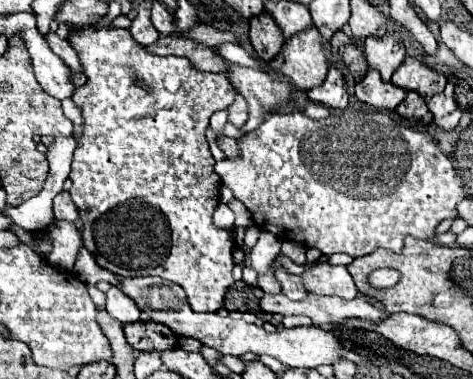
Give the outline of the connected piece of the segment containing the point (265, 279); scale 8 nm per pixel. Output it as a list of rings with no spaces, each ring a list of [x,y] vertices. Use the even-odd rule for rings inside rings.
[[[274,264],[268,268],[266,274],[258,274],[258,286],[260,286],[266,294],[280,294],[280,292],[282,292],[280,282],[274,278]]]

